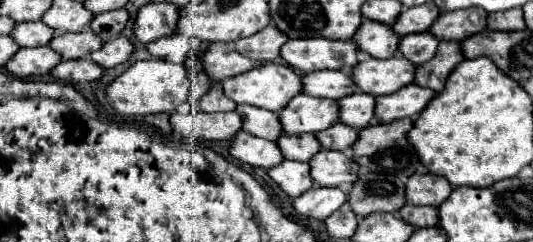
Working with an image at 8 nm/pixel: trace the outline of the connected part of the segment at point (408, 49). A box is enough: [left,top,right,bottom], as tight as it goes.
[399,31,439,65]

